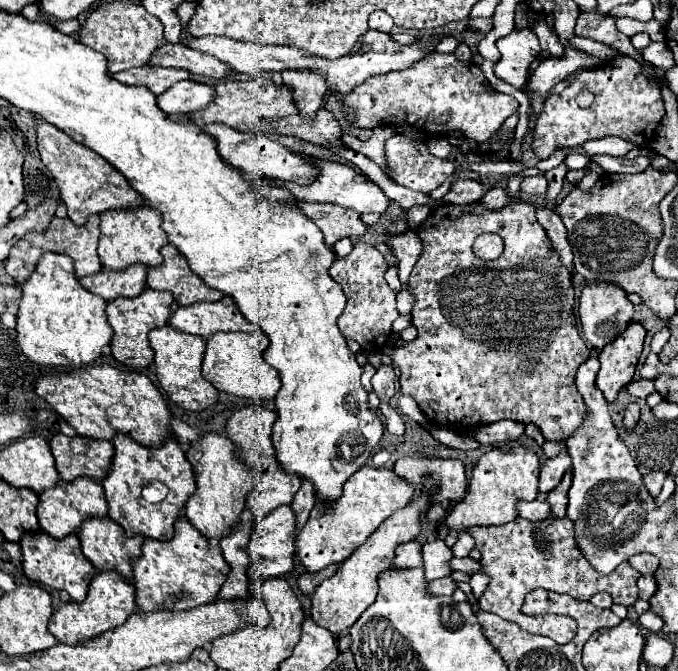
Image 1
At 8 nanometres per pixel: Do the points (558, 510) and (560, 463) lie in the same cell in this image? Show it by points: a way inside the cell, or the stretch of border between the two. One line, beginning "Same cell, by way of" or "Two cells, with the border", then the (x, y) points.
Two cells, with the border (545, 496), (549, 492), (552, 492), (553, 488), (557, 487), (557, 484), (561, 483), (561, 480), (563, 479), (565, 472), (568, 472), (571, 469)

